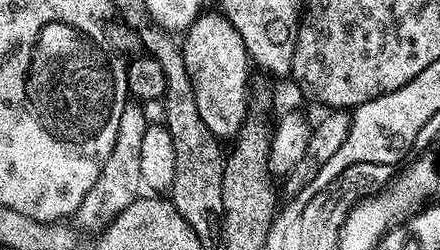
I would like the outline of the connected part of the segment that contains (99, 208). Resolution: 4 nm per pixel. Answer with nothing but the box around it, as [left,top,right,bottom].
[72,101,147,233]

